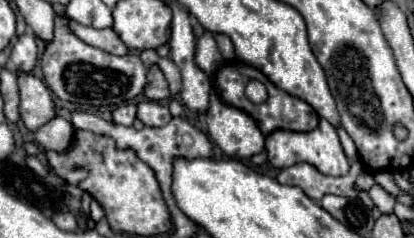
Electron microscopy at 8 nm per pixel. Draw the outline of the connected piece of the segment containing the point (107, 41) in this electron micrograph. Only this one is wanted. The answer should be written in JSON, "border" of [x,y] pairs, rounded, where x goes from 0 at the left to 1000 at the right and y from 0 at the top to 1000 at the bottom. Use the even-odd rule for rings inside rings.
{"border":[[[167,76],[167,126],[176,126],[176,143],[186,143],[186,160],[196,160],[205,185],[215,193],[229,193],[229,202],[244,202],[263,227],[283,227],[283,235],[297,235],[307,227],[307,193],[287,168],[287,151],[268,126],[268,118],[254,118],[254,126],[234,126],[234,118],[215,118],[215,109],[196,109],[191,92],[176,92]]]}

